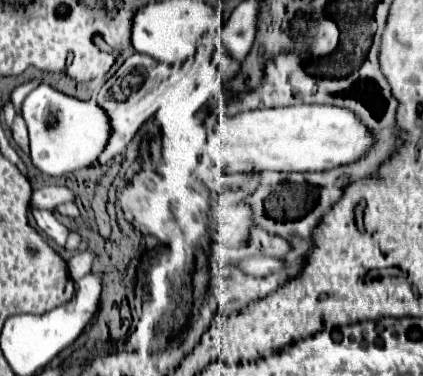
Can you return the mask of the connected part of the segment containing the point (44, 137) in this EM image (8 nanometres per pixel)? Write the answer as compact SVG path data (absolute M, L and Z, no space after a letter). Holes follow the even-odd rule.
M40 84L28 94L22 106L22 116L30 132L32 164L48 176L62 176L94 166L112 134L110 116L102 106L98 106L94 100L80 100L58 92L48 84ZM48 114L56 114L56 122L52 126L48 126Z

